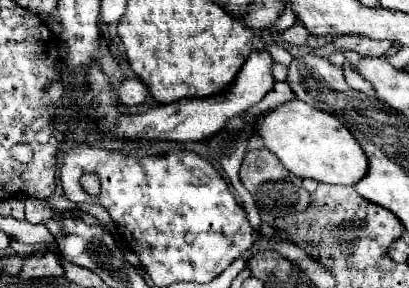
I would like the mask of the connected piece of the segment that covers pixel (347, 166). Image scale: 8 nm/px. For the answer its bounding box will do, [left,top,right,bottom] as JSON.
[254,98,368,184]

